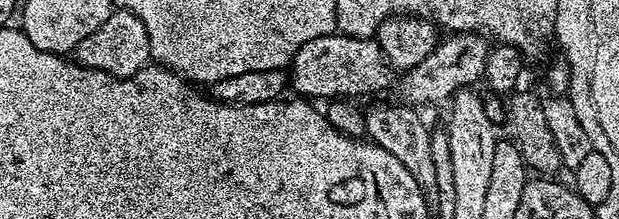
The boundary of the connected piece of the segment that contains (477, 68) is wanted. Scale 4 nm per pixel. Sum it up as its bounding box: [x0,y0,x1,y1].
[401,34,490,108]

